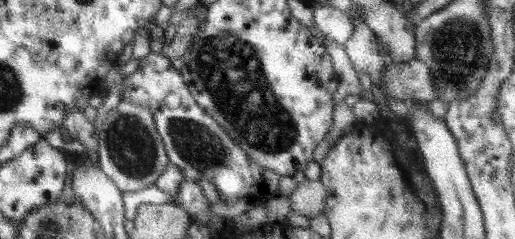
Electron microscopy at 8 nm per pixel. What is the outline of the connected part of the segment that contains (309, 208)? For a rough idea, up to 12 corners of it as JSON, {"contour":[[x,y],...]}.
{"contour":[[320,180],[300,182],[288,196],[292,212],[323,214],[327,191]]}

